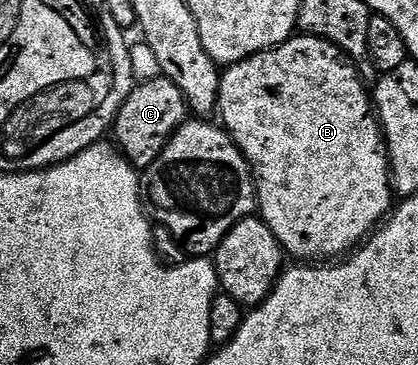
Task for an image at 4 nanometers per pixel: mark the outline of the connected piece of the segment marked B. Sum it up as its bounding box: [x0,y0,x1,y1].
[217,33,395,261]

